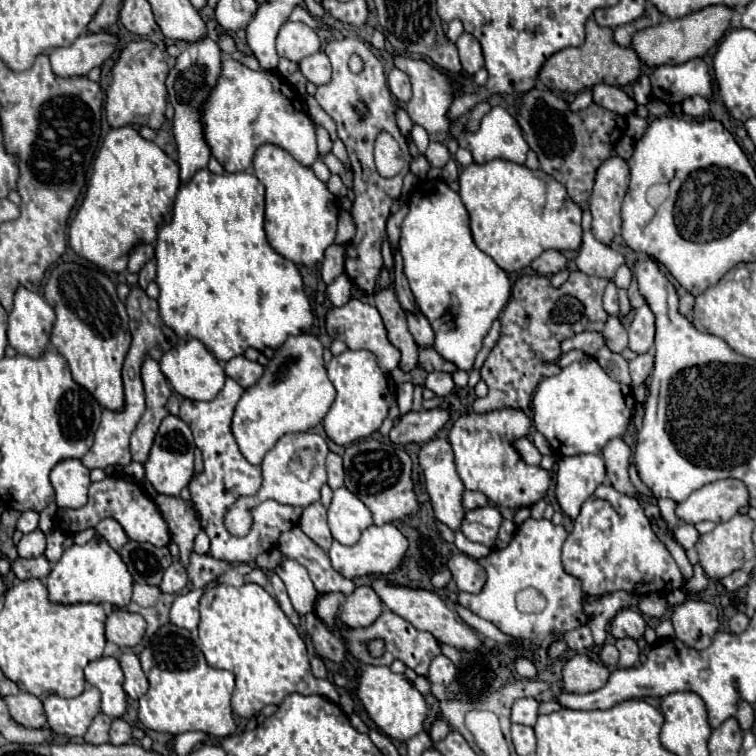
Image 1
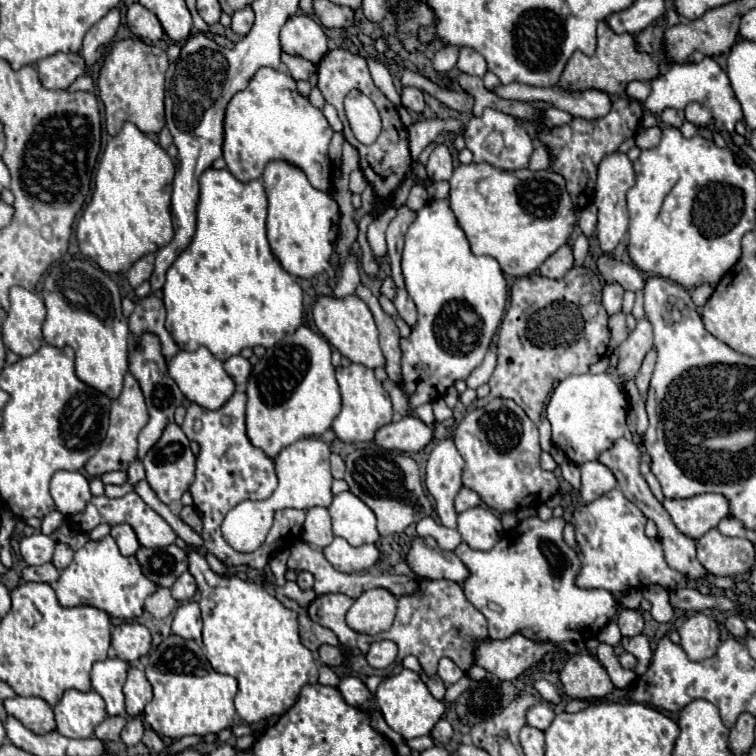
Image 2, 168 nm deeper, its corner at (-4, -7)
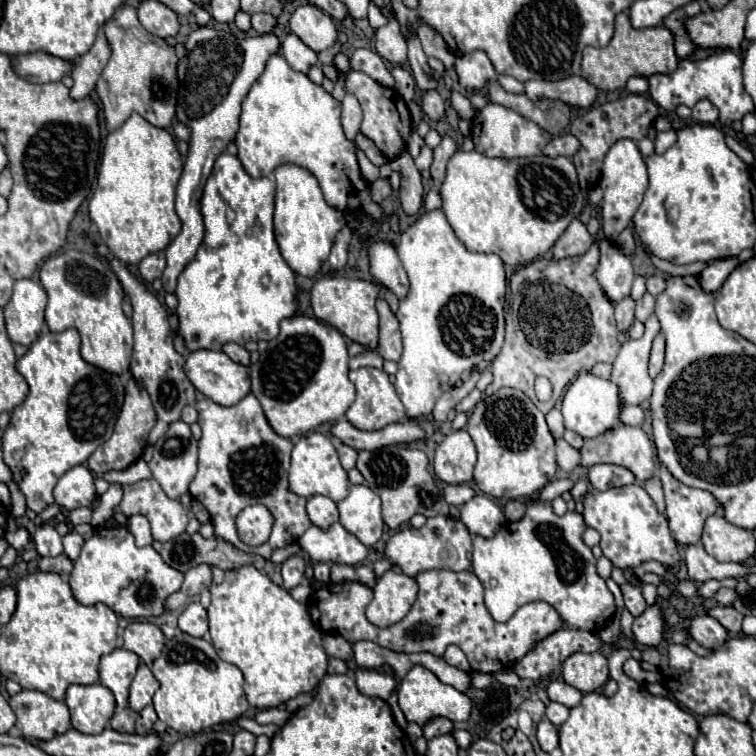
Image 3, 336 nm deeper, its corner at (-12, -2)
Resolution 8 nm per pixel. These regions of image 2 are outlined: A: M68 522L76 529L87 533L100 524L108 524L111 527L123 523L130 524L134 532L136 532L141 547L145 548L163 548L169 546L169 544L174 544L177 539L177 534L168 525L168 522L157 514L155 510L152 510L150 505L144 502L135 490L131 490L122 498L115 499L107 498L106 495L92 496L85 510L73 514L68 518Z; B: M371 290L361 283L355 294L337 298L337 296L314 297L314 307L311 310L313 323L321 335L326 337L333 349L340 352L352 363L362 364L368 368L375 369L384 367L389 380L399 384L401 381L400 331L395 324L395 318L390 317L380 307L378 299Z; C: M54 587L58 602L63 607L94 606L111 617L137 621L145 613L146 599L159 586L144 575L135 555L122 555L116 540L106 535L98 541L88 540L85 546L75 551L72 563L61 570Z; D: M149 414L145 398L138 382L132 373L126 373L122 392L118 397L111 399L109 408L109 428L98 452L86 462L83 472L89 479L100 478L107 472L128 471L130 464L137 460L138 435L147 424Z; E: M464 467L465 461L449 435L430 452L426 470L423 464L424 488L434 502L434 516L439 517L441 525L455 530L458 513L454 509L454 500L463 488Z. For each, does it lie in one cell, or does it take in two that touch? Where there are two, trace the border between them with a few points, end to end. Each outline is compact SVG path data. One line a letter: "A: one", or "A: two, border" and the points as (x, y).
A: one
B: two, border (355, 292), (367, 305), (372, 314), (378, 332), (378, 344), (384, 359), (384, 366)
C: one
D: one
E: one

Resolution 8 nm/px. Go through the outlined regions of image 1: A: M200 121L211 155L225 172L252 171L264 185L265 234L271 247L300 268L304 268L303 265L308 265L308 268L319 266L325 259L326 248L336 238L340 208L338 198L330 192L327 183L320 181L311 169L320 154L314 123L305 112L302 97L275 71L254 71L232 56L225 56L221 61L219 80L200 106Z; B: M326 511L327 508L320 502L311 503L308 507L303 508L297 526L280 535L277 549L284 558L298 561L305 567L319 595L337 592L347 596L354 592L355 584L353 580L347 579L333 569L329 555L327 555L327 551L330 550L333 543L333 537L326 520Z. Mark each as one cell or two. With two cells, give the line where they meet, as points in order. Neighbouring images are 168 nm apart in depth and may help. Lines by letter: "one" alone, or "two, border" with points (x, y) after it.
A: two, border (310, 167), (302, 164), (277, 144), (268, 142), (254, 152), (252, 170)
B: two, border (296, 526), (311, 538), (326, 552)

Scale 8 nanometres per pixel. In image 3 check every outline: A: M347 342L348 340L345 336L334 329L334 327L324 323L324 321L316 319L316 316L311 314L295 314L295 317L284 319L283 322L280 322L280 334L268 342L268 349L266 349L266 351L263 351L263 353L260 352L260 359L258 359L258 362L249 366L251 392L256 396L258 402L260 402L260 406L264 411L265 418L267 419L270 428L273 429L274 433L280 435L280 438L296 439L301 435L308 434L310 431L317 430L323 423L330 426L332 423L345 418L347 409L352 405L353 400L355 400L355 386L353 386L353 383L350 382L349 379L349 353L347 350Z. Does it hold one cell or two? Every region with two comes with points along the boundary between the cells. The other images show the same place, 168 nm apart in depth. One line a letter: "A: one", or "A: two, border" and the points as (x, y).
A: one

